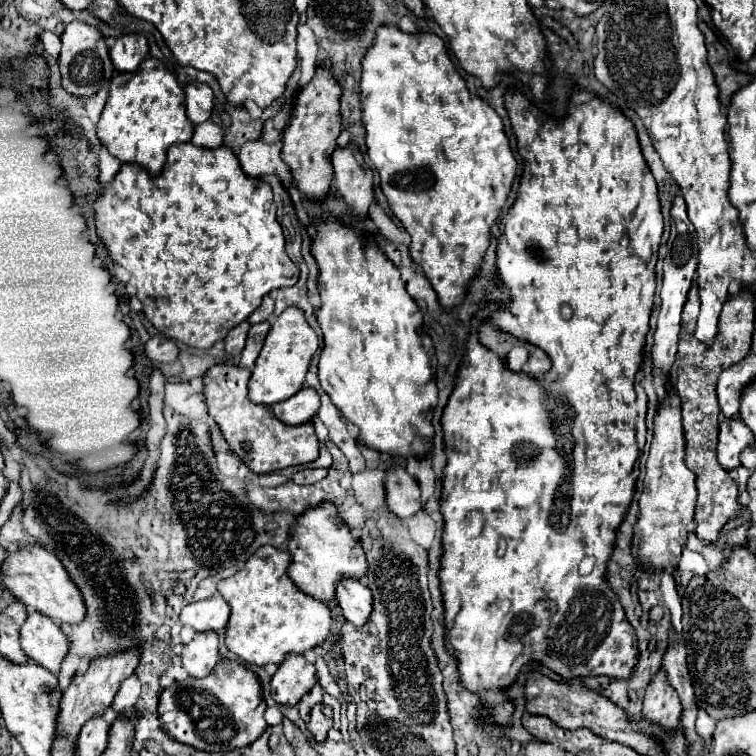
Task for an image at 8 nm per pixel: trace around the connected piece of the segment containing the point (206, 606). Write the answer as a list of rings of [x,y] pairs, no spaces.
[[[220,594],[204,602],[192,602],[180,614],[180,622],[186,626],[192,626],[196,632],[222,630],[226,628],[228,618],[230,618],[230,606]]]

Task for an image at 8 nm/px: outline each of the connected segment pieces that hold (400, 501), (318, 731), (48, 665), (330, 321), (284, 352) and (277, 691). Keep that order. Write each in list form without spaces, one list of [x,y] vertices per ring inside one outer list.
[[[392,466],[388,470],[388,476],[386,476],[386,504],[402,520],[416,516],[424,508],[424,502],[420,498],[418,482],[402,466]]]
[[[316,704],[310,712],[308,730],[314,734],[316,740],[326,740],[328,730],[332,728],[332,708],[326,704]]]
[[[30,612],[20,628],[20,648],[46,670],[58,672],[68,654],[68,640],[52,618],[40,612]]]
[[[332,218],[312,222],[318,236],[312,254],[320,268],[318,290],[322,306],[318,324],[324,334],[318,378],[324,392],[344,418],[360,430],[364,446],[392,458],[428,458],[434,440],[432,410],[436,406],[436,352],[422,324],[422,312],[400,280],[400,270],[354,228],[344,228]]]
[[[294,306],[286,308],[278,316],[278,320],[272,324],[272,328],[264,340],[262,352],[256,360],[252,380],[250,380],[250,400],[254,404],[272,406],[272,404],[278,404],[278,402],[294,396],[304,384],[304,376],[308,372],[310,360],[316,350],[318,350],[318,336],[306,322],[304,312]]]
[[[288,654],[272,676],[272,698],[278,704],[294,706],[318,682],[316,668],[302,654]]]

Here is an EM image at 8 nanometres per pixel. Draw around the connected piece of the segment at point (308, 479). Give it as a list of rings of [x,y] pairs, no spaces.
[[[316,468],[316,470],[302,470],[302,472],[296,472],[292,476],[292,480],[296,484],[314,484],[314,482],[320,482],[324,476],[328,474],[328,468]]]

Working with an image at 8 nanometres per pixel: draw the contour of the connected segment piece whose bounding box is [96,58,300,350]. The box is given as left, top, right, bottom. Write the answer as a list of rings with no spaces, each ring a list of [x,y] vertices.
[[[146,58],[138,66],[136,72],[122,72],[122,74],[118,74],[118,76],[112,78],[112,82],[110,82],[110,96],[108,96],[106,106],[104,106],[102,118],[98,122],[96,134],[98,134],[98,140],[108,148],[108,152],[112,156],[116,156],[120,162],[124,162],[124,166],[116,174],[114,182],[110,182],[106,186],[106,190],[102,194],[102,200],[96,202],[96,228],[98,228],[98,236],[106,244],[112,260],[118,262],[120,266],[124,266],[130,272],[130,284],[136,288],[136,296],[142,302],[142,312],[144,312],[144,316],[152,322],[152,326],[160,334],[164,334],[166,338],[176,338],[178,342],[182,342],[186,346],[208,350],[218,340],[224,340],[226,334],[234,326],[238,326],[240,322],[244,322],[260,306],[262,298],[268,292],[296,284],[296,280],[300,276],[300,270],[298,270],[298,266],[284,252],[282,226],[276,220],[276,204],[272,200],[272,188],[270,188],[270,184],[266,184],[262,180],[256,182],[254,178],[250,178],[240,168],[240,162],[238,162],[236,154],[230,148],[220,146],[220,148],[210,150],[210,148],[198,148],[192,142],[188,142],[192,138],[192,134],[194,134],[194,124],[186,116],[184,92],[182,92],[180,84],[178,84],[176,76],[164,66],[164,62],[160,62],[156,58]]]

